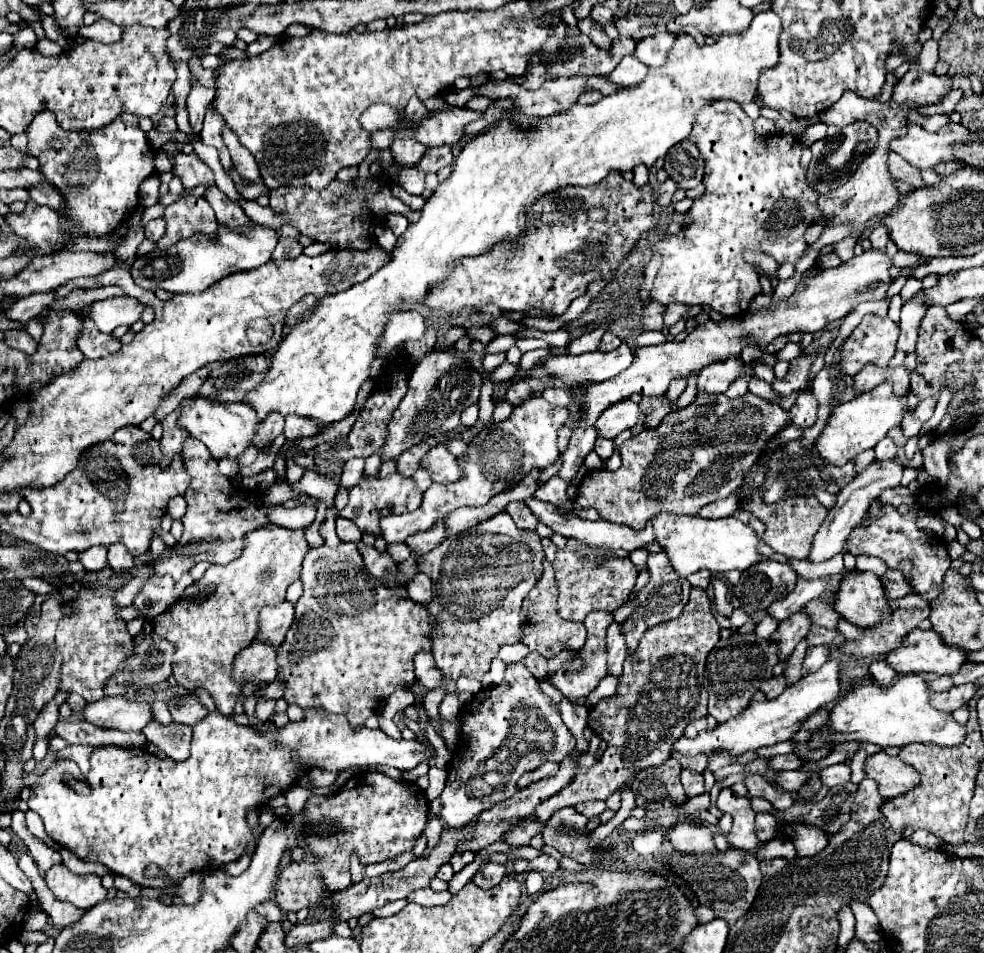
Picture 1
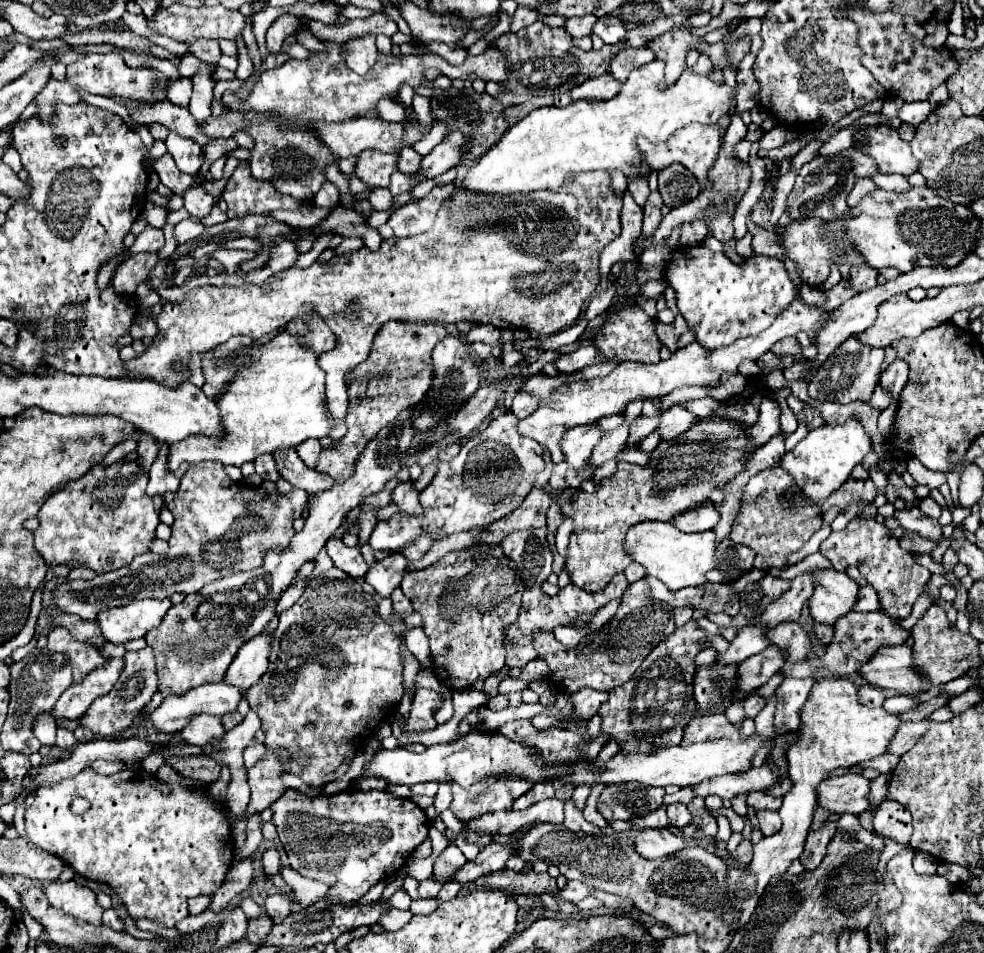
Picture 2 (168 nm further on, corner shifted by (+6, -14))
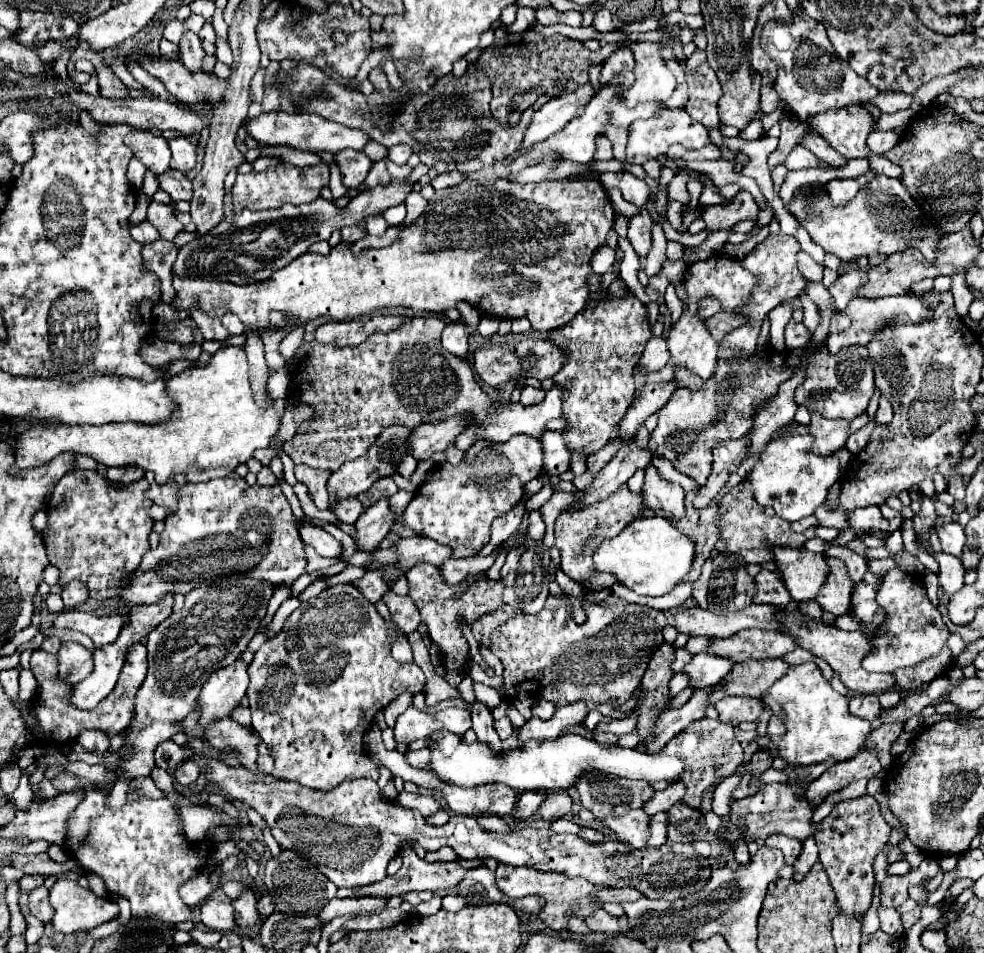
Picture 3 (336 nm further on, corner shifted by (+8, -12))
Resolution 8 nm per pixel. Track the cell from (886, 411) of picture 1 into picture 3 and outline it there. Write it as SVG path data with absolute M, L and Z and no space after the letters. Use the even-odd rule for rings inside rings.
M795 433L787 437L777 437L767 445L757 465L751 469L749 479L753 483L753 495L759 505L773 507L777 517L793 523L803 517L813 515L813 511L827 501L829 489L841 477L841 461L835 453L815 455L811 453L815 437L811 433Z

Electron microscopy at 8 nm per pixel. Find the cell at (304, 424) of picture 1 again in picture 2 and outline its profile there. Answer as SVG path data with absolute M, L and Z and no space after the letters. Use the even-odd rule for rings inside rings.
M291 447L289 451L279 451L273 457L275 457L275 463L277 463L277 469L279 469L281 477L287 479L293 487L299 487L299 489L307 491L309 495L315 495L319 491L327 491L335 483L329 475L307 467L299 459L295 447Z

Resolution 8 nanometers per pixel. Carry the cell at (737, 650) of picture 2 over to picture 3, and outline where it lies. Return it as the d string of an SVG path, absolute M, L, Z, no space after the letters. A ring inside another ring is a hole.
M709 649L693 655L691 663L683 667L683 671L691 677L691 687L699 689L703 685L713 685L715 681L721 681L733 667L733 661L729 657L721 657L711 653Z

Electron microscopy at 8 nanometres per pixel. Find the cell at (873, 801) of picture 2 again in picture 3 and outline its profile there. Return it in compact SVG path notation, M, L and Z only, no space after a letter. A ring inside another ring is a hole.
M861 795L857 799L841 801L835 811L825 817L815 835L819 847L819 861L823 863L829 881L837 893L837 903L841 913L849 919L861 921L871 907L873 899L873 859L885 845L891 827L881 817L879 805L871 795Z

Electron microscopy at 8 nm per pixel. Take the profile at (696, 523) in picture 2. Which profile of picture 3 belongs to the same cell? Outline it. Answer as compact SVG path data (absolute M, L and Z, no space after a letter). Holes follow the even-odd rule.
M649 463L645 469L645 485L643 485L643 495L647 497L647 507L649 509L659 509L671 515L673 521L679 521L685 517L685 491L659 477L657 469Z

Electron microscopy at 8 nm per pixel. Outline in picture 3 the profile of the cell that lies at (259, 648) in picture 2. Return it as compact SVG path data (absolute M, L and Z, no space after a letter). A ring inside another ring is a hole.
M243 659L235 661L235 665L223 667L215 671L201 689L199 701L203 701L203 717L199 719L201 725L207 721L227 717L233 707L241 703L249 687L249 673Z

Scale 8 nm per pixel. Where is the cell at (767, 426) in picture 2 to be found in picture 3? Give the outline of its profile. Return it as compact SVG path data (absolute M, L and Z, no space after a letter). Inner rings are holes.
M747 435L737 439L737 441L725 441L725 443L719 443L717 447L713 447L713 471L707 479L707 483L699 489L699 495L695 497L693 505L695 509L701 509L705 505L711 503L713 497L719 495L719 491L725 487L725 483L729 481L729 475L743 463L743 453L745 453L745 447L747 447Z

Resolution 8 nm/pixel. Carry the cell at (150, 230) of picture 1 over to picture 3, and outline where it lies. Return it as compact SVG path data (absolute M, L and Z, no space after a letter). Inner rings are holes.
M143 221L143 223L135 225L135 227L131 227L131 237L133 237L137 243L147 245L147 243L153 243L153 241L159 239L159 231L157 231L151 223Z

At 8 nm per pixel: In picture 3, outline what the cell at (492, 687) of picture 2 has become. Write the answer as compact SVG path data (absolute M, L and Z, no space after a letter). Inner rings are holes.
M475 701L471 707L471 719L473 719L473 731L477 733L477 739L479 741L491 741L491 745L495 745L495 749L499 749L499 745L503 741L499 739L499 735L493 729L495 719L491 715L491 709L485 703Z

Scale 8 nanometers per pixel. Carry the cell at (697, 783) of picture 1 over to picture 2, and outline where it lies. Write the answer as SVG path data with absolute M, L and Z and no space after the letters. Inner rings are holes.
M675 803L675 805L667 807L667 819L669 819L669 827L681 829L681 827L685 827L691 821L691 813L689 813L687 805Z

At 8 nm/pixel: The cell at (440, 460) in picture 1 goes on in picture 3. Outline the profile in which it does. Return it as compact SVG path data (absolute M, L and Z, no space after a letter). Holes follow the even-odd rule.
M383 497L375 505L371 505L355 523L357 535L353 537L355 543L363 551L373 551L379 547L379 543L387 537L393 525L393 511L389 507L389 499Z

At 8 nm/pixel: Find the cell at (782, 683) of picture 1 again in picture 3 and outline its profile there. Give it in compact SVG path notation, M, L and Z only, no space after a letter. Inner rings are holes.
M725 697L719 703L715 703L715 709L719 711L719 719L729 723L733 717L739 721L755 721L763 707L761 707L761 699Z

